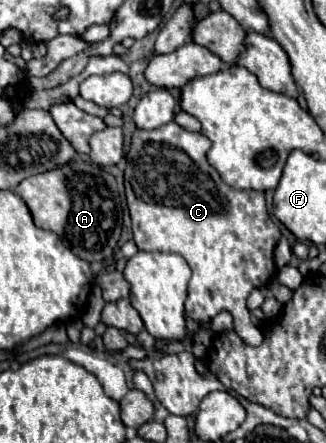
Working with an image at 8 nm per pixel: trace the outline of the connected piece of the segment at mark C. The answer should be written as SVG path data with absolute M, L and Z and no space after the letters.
M170 121L164 127L146 131L136 129L126 153L126 203L132 217L132 233L140 251L164 251L178 253L186 259L192 269L192 279L186 299L186 315L194 321L212 319L220 311L230 311L234 317L234 331L248 345L262 343L262 333L250 321L246 307L246 297L252 289L268 285L274 277L274 247L280 239L280 229L266 213L266 201L262 191L238 191L222 181L218 171L208 163L208 151L212 141L202 135L180 127L176 121Z

